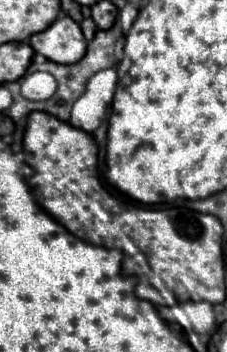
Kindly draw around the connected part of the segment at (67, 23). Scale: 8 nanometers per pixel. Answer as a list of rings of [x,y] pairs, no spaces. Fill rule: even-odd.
[[[69,16],[57,18],[41,34],[33,34],[29,44],[37,54],[43,54],[47,60],[57,64],[79,62],[87,50],[87,40],[81,32],[81,26]]]

